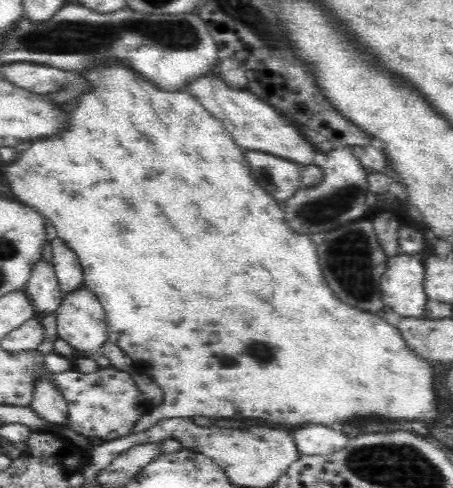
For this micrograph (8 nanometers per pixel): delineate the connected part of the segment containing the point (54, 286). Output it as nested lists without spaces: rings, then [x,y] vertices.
[[[39,259],[30,270],[29,281],[23,288],[35,306],[37,317],[57,313],[65,293],[58,284],[52,262]]]

